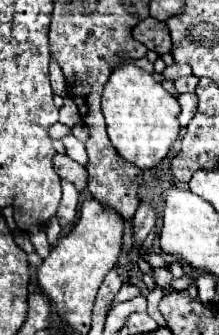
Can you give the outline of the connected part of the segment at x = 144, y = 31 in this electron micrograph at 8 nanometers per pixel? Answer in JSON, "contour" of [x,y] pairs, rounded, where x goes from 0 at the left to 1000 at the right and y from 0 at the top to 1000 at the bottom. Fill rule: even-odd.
{"contour":[[[694,51],[639,63],[612,87],[603,87],[603,110],[630,116],[639,128],[658,128],[685,152],[712,152],[721,164],[749,164],[776,152],[785,122],[776,122],[776,99],[758,87],[758,75],[740,63],[712,63]]]}

